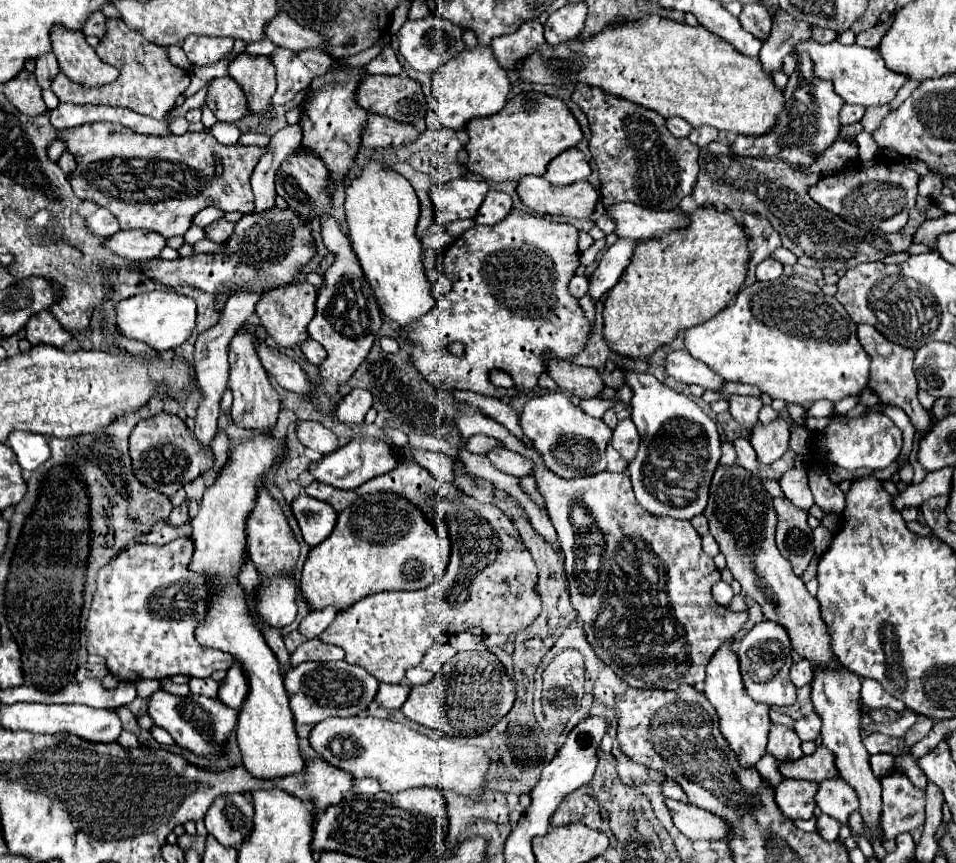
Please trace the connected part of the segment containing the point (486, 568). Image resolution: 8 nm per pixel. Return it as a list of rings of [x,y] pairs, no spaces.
[[[404,462],[398,468],[362,484],[358,488],[358,494],[378,492],[378,490],[390,490],[396,494],[402,494],[410,498],[432,522],[436,522],[436,516],[446,516],[448,528],[450,528],[450,540],[452,540],[452,556],[446,574],[430,584],[424,590],[416,592],[378,592],[370,594],[362,600],[358,600],[352,608],[346,608],[336,614],[334,622],[318,636],[324,644],[340,646],[346,652],[346,662],[362,666],[366,672],[370,672],[374,678],[386,684],[400,684],[406,670],[418,666],[422,662],[422,656],[426,650],[436,642],[440,635],[456,635],[458,632],[470,632],[476,636],[486,634],[516,634],[522,628],[526,628],[538,614],[540,614],[540,596],[536,592],[538,582],[538,570],[534,566],[534,560],[530,552],[526,550],[518,530],[514,528],[512,520],[504,516],[494,506],[482,506],[474,498],[466,496],[462,490],[454,488],[452,484],[438,482],[426,468]]]

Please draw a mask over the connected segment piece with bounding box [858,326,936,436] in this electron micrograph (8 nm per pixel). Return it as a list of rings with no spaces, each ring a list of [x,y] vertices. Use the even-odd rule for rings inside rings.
[[[858,326],[858,340],[860,340],[864,352],[872,360],[870,362],[868,388],[880,396],[880,402],[902,408],[908,414],[916,432],[920,436],[924,436],[930,430],[932,422],[936,422],[936,418],[934,418],[932,410],[922,408],[922,404],[916,400],[916,378],[914,378],[914,374],[908,374],[908,372],[914,372],[912,370],[914,350],[906,350],[904,346],[898,346],[886,338],[882,338],[882,334],[878,334],[878,330],[874,330],[874,326]],[[900,372],[906,372],[906,374],[900,374]]]

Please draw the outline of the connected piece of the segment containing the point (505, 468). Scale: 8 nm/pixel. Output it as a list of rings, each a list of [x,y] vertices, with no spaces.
[[[494,446],[486,456],[498,470],[502,470],[506,474],[512,474],[518,478],[532,474],[532,462],[528,458],[522,458],[520,454],[506,450],[504,446]]]

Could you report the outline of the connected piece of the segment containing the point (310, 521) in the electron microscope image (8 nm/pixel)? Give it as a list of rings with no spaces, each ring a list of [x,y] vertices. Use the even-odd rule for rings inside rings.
[[[298,496],[296,500],[292,500],[292,512],[294,512],[294,518],[298,520],[304,542],[310,548],[324,542],[324,538],[330,536],[336,524],[334,508],[310,496]]]

